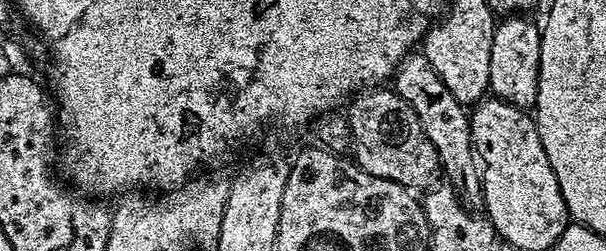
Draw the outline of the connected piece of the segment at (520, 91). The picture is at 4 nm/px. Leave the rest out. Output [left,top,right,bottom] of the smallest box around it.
[489,16,541,107]

